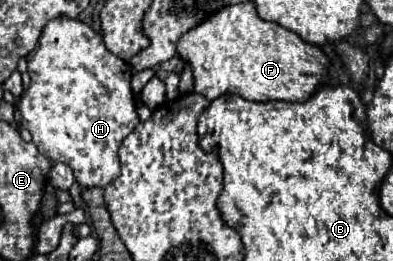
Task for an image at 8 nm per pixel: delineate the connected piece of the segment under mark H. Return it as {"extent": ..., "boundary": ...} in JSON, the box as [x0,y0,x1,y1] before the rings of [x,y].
{"extent":[18,16,140,188],"boundary":[[[60,16],[46,24],[38,48],[28,60],[28,74],[30,86],[24,90],[18,102],[18,110],[22,116],[22,126],[32,134],[32,142],[42,156],[48,156],[48,160],[68,164],[74,170],[76,182],[80,186],[104,188],[120,174],[118,148],[140,122],[134,106],[130,64],[108,52],[102,36],[88,24],[76,18]]]}

